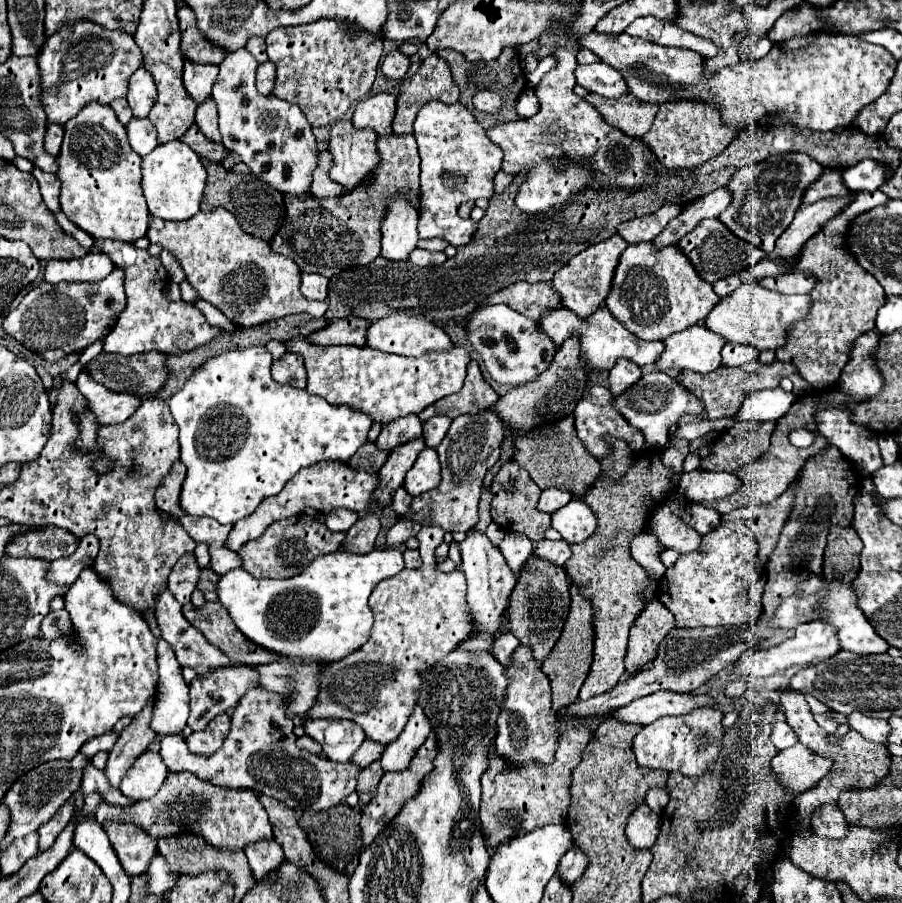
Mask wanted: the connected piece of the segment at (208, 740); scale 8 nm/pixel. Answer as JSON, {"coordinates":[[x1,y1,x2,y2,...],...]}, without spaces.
{"coordinates":[[218,714,204,730,192,732,186,738,188,750,196,752,196,754,212,754,222,746,228,730,230,730,230,716]]}

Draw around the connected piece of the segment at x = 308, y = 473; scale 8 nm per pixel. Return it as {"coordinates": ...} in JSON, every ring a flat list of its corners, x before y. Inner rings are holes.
{"coordinates":[[320,462,320,464,312,466,312,470,300,470,300,474,296,474,296,478,292,478,292,482,288,482,288,486,276,498,268,498,268,502,264,502,264,506,256,508,256,514,250,514,248,518,242,518,240,522,234,524,234,528,228,536,226,548,238,552,246,542,264,534,264,530,270,526,270,522,278,522,288,516,302,514,302,510,306,506,312,506,322,514,326,514,328,510,334,510,336,506,342,506,342,508,362,514,372,506,372,492,376,486,378,486,378,474,360,472,360,470,354,470,348,464,340,464,340,462]]}

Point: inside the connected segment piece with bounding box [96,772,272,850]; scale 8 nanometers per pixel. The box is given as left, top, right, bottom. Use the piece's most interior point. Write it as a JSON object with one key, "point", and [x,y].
{"point":[185,803]}

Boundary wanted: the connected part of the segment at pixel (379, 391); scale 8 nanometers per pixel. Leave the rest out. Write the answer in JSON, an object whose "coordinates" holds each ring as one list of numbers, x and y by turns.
{"coordinates":[[294,338,286,346,302,354,308,370,306,390,310,394,318,394,330,404,364,412,372,422,384,426,396,418,420,414,436,400,458,392,466,378,466,366,472,360,468,346,462,344,454,344,446,352,426,352,420,358,394,356,368,346,314,346,306,338]]}

